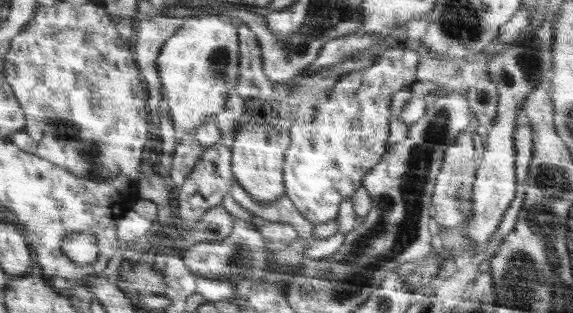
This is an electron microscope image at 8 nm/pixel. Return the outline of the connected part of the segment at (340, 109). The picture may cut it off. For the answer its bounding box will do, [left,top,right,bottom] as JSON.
[285,48,418,224]

